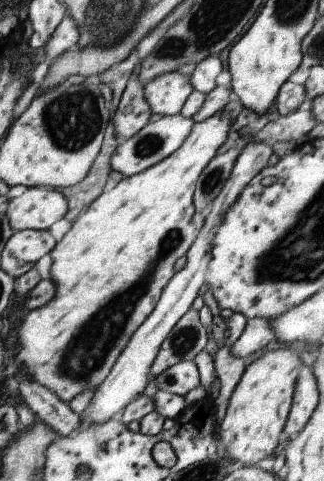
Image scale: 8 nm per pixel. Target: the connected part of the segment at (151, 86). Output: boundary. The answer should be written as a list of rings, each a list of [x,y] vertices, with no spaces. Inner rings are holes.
[[[171,71],[148,81],[143,86],[143,97],[151,113],[171,116],[180,113],[192,90],[189,76],[181,75],[179,71]]]

